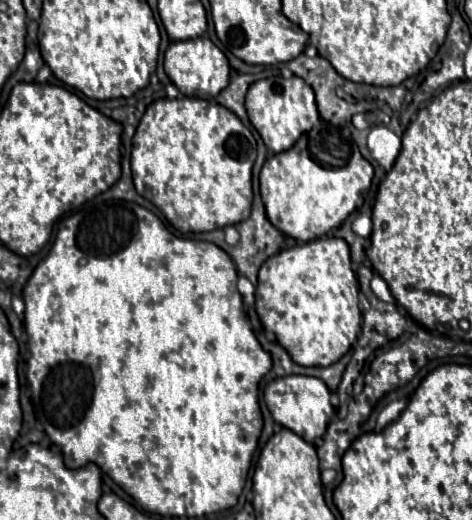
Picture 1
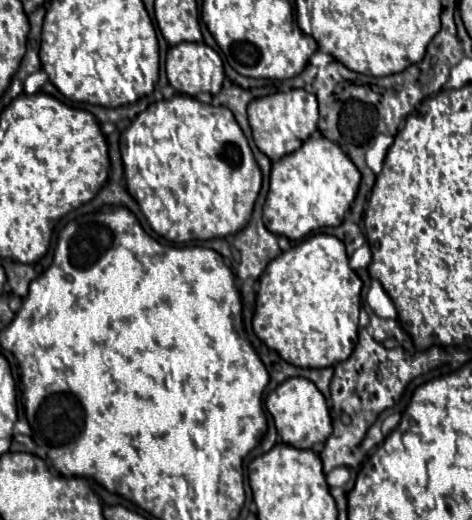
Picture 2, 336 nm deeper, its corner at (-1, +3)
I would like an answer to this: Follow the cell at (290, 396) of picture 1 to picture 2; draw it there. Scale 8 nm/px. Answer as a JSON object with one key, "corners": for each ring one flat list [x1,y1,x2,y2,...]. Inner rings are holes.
{"corners":[[307,378,285,380,273,392,269,392,265,406,275,420,281,440,293,448,299,448,299,450,313,448,315,444,325,442,331,434,331,416,329,416,327,402,323,394,317,390,317,386]]}

